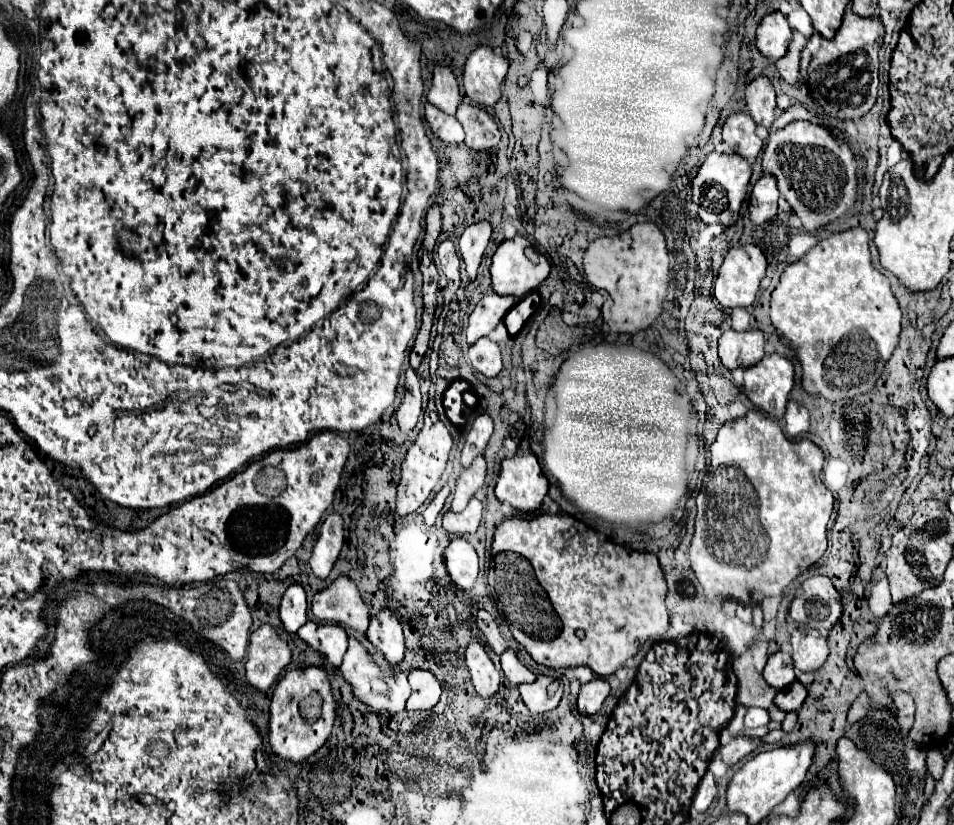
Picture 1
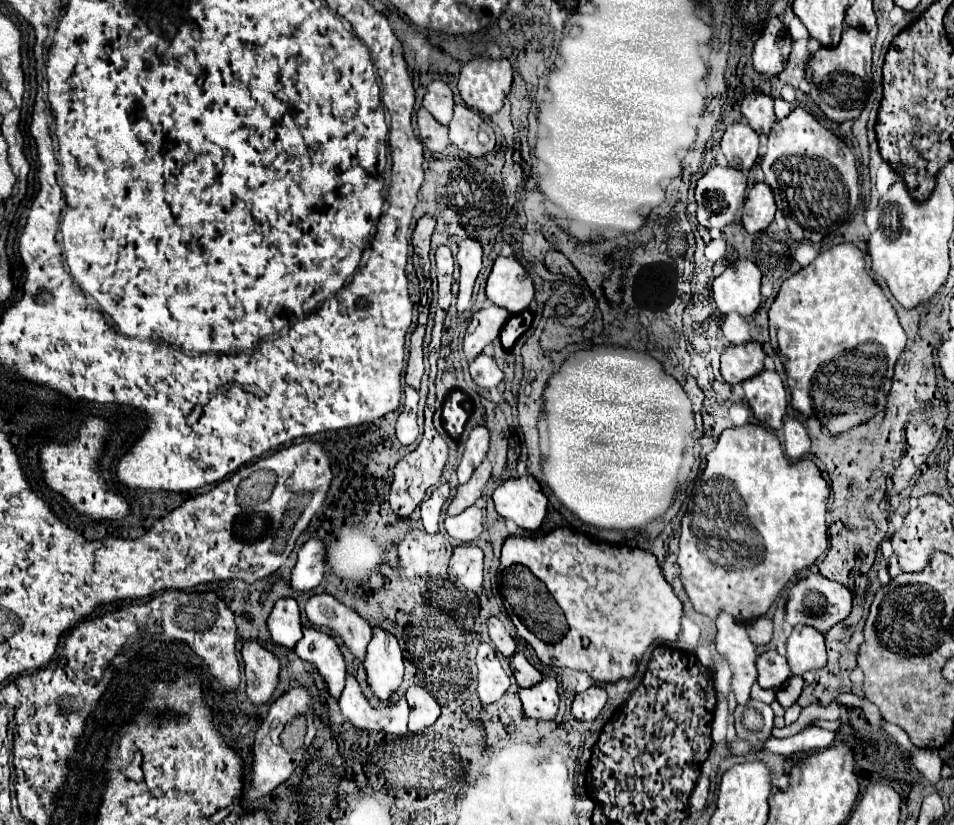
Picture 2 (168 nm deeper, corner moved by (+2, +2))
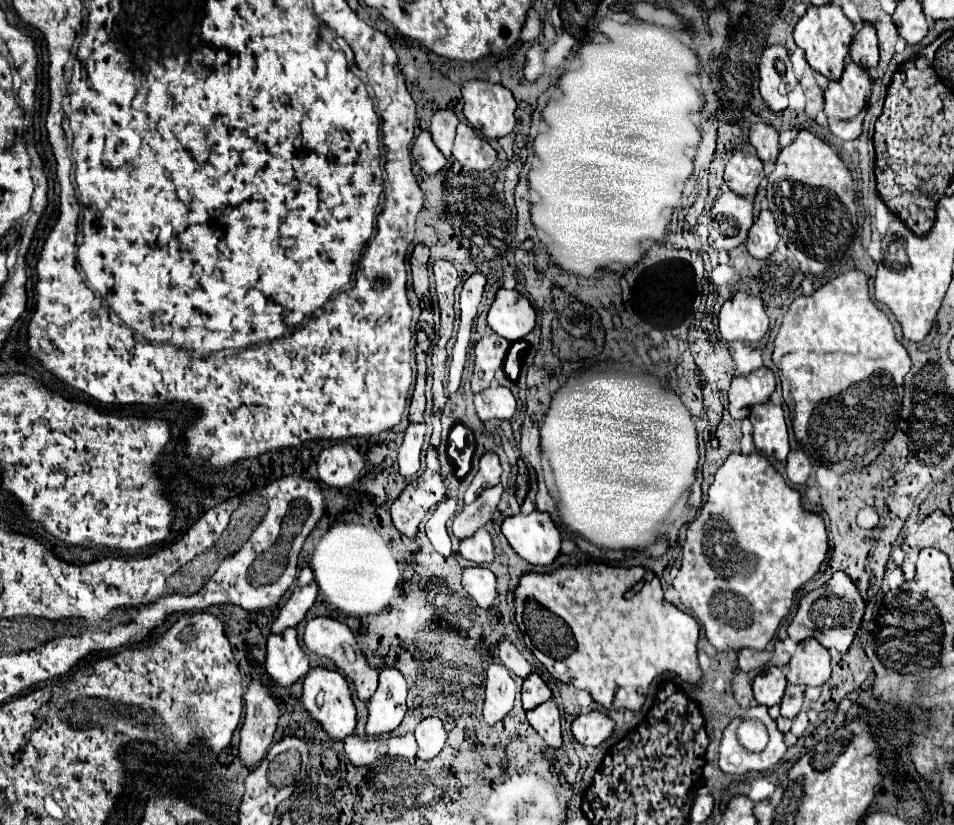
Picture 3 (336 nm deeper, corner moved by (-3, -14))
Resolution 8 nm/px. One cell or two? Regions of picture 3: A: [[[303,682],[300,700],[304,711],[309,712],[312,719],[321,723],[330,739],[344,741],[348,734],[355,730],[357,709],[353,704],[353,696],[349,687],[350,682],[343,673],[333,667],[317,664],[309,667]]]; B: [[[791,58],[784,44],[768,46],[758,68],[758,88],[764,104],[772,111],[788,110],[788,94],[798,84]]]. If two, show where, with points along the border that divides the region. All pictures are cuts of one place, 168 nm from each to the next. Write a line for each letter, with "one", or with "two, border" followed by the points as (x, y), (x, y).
A: one
B: one

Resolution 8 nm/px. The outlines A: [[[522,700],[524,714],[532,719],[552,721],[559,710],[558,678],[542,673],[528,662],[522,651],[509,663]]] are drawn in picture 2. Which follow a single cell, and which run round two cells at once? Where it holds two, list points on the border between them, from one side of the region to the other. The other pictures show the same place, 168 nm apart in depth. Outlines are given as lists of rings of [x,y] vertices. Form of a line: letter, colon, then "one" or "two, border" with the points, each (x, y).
A: two, border (544, 674), (538, 683), (531, 687), (519, 689)

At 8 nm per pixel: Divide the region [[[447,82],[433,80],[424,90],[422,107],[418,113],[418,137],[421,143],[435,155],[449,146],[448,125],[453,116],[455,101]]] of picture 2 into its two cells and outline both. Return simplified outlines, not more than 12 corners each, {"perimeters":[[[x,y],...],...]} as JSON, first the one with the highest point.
{"perimeters":[[[433,80],[422,107],[439,124],[449,124],[455,101],[449,84]],[[426,108],[417,113],[418,137],[431,155],[450,144],[448,125]]]}

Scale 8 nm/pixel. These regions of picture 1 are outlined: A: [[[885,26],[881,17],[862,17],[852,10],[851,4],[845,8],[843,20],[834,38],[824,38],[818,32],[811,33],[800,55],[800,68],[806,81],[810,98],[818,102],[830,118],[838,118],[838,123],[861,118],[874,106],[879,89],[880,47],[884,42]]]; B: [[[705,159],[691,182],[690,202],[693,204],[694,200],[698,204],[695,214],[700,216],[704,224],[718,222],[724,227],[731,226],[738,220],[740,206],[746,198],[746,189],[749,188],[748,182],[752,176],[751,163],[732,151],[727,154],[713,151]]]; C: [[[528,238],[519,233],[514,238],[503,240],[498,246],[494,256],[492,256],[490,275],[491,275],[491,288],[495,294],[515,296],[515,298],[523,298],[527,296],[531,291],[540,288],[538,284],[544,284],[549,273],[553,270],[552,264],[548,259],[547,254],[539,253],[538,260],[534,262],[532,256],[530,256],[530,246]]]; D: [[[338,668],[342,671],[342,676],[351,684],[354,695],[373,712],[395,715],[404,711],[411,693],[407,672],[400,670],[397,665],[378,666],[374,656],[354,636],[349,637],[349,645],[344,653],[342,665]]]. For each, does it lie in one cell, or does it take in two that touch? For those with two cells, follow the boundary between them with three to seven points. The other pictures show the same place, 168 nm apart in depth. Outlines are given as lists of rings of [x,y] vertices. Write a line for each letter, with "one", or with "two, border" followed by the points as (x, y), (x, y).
A: one
B: one
C: one
D: one

